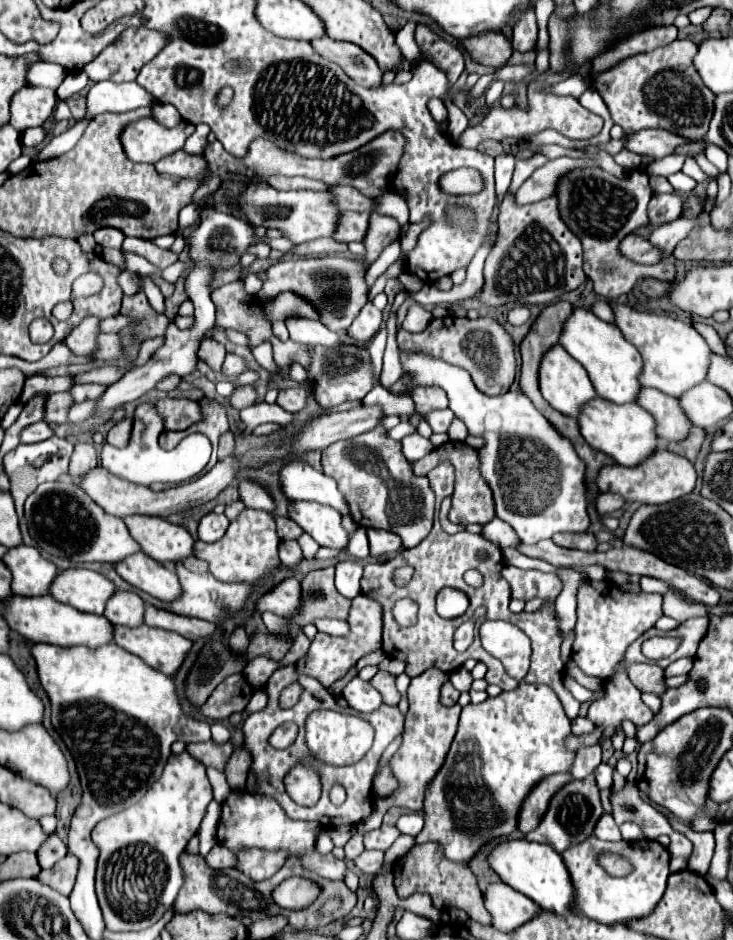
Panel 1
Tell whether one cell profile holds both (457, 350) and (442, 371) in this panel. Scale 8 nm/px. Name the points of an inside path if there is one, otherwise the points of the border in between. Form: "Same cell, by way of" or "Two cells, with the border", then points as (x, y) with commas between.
Two cells, with the border (399, 347), (405, 347), (408, 351), (422, 350), (464, 368), (471, 374), (475, 386), (483, 394), (488, 394), (489, 396), (503, 395), (513, 388)

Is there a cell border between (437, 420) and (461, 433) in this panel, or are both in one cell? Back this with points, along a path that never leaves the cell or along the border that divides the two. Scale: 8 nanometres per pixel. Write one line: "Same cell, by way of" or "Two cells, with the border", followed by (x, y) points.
Two cells, with the border (447, 433), (449, 431), (449, 428), (451, 427), (452, 421), (456, 417)

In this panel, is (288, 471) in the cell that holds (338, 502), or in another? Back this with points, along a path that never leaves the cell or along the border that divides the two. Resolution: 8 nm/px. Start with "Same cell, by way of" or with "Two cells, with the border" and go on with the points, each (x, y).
Same cell, by way of (313, 492)

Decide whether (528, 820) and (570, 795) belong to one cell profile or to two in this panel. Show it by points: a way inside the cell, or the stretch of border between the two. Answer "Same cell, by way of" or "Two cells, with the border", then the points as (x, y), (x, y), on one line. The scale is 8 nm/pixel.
Two cells, with the border (525, 835), (535, 830), (541, 823), (553, 796), (558, 794), (561, 788), (564, 788), (564, 785), (572, 783), (574, 779)

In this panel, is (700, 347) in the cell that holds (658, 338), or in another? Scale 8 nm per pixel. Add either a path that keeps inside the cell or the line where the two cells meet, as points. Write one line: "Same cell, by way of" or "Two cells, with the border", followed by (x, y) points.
Same cell, by way of (679, 344)

